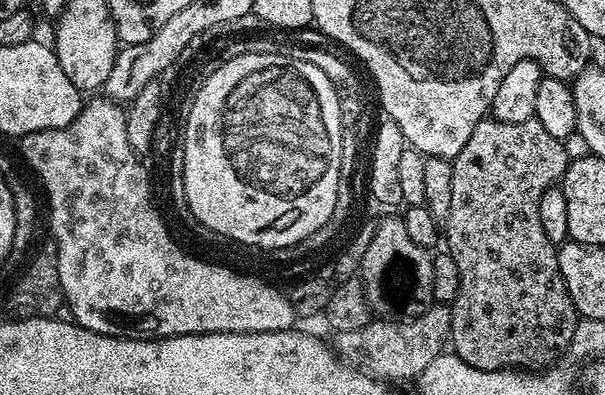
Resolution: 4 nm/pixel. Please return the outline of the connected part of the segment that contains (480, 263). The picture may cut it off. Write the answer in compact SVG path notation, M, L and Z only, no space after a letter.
M485 119L470 131L470 139L466 139L466 147L456 157L451 158L452 178L450 179L450 215L446 222L446 251L458 263L460 276L460 294L451 302L452 332L450 334L450 349L457 357L461 357L470 367L478 367L486 371L495 369L519 369L521 371L544 371L557 364L563 353L569 352L572 336L576 330L578 314L570 295L566 291L566 283L558 267L557 246L546 239L546 231L542 231L542 222L538 220L538 203L547 189L553 188L563 178L570 158L564 150L564 142L554 139L536 120L526 123L502 123Z

